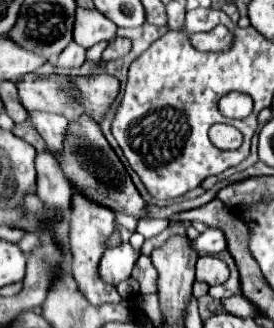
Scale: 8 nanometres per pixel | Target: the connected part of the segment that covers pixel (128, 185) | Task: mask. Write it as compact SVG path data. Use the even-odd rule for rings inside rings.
M81 115L77 121L69 123L67 133L65 133L63 151L59 153L57 163L75 193L79 193L85 199L89 199L97 205L103 205L115 213L125 213L125 215L131 215L137 219L147 217L147 203L143 201L137 187L133 185L125 165L119 161L115 151L103 137L99 125L89 115Z

